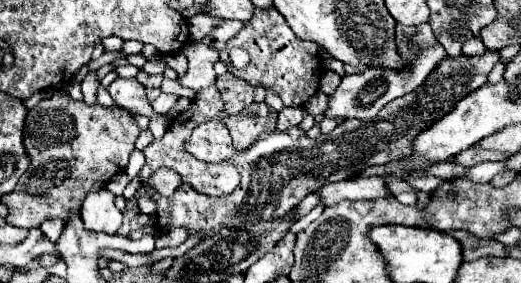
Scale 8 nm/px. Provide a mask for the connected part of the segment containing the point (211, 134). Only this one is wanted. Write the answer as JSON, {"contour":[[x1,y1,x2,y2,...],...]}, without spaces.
{"contour":[[487,50,481,56,455,56,445,58,437,68,425,78,421,88,389,102,381,112,369,120,345,120,331,134,319,138,307,138,303,130,289,128,285,132,273,130,263,134,247,150,235,152,231,146,231,136,221,118,207,120,199,124,191,138,185,142,185,150,197,160,219,162,221,158,231,158,241,174,241,184,229,194,219,198,199,196,189,186,179,186,173,196,153,194,157,202,157,230,165,232,167,228,185,228,189,236,199,230,209,238,221,228,243,228,243,224,253,224,259,220,275,220,285,216,295,208,307,194,317,192,321,186,359,176,367,166,381,166,391,160,399,160,413,150,413,138,425,130,429,124,437,122,457,100,463,100,469,92,485,84,491,68,499,62,499,52]]}

